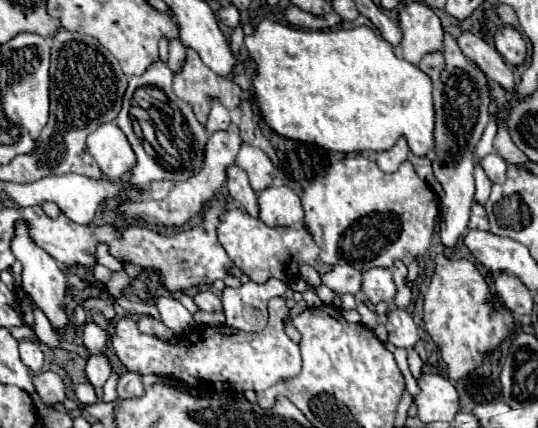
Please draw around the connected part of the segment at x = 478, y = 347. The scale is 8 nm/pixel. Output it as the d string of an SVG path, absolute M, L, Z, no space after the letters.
M443 254L435 258L435 274L425 294L425 326L433 342L441 350L447 364L447 376L459 380L481 364L485 352L499 346L499 342L515 328L509 310L493 302L485 278L469 260L449 260Z

